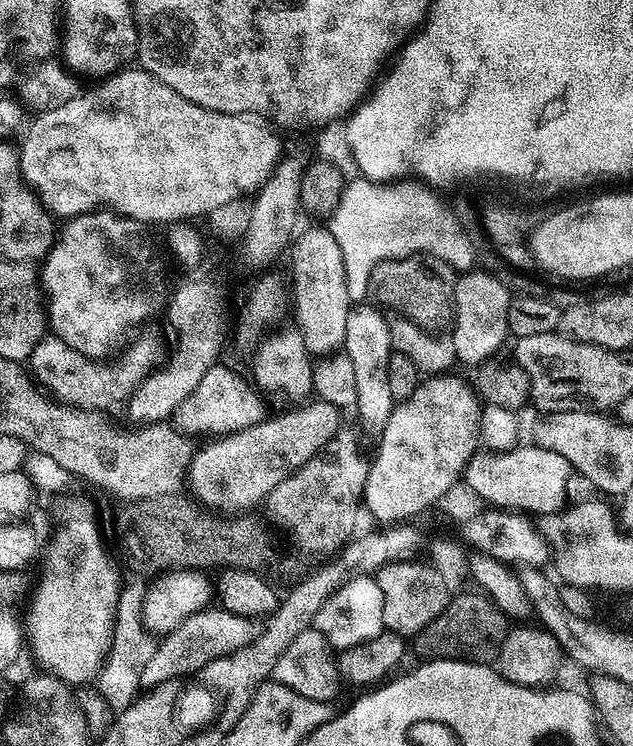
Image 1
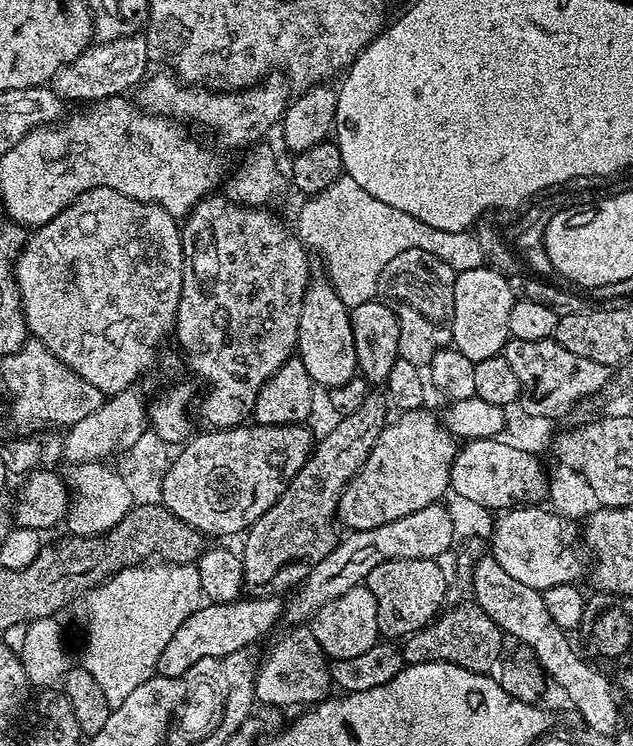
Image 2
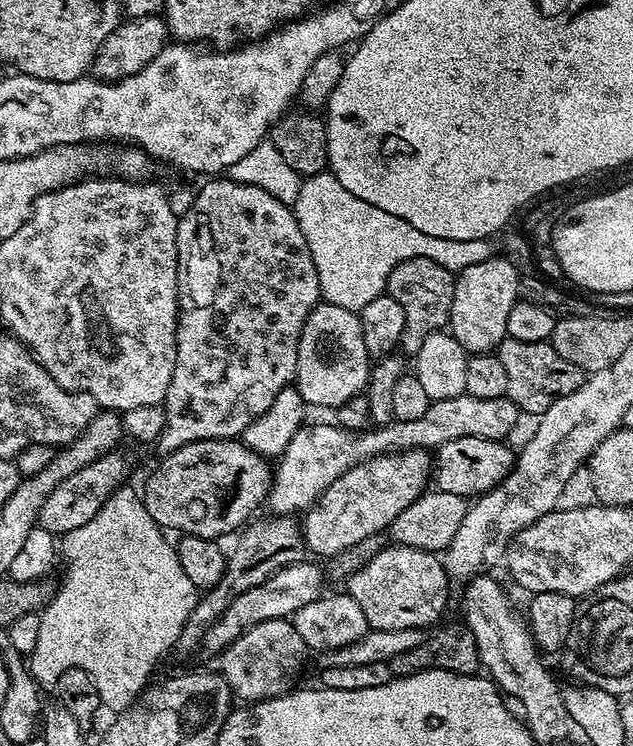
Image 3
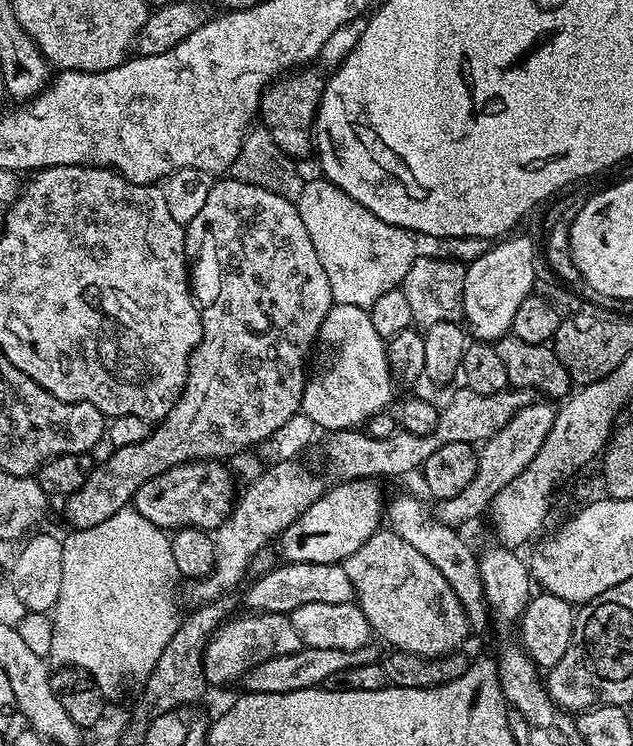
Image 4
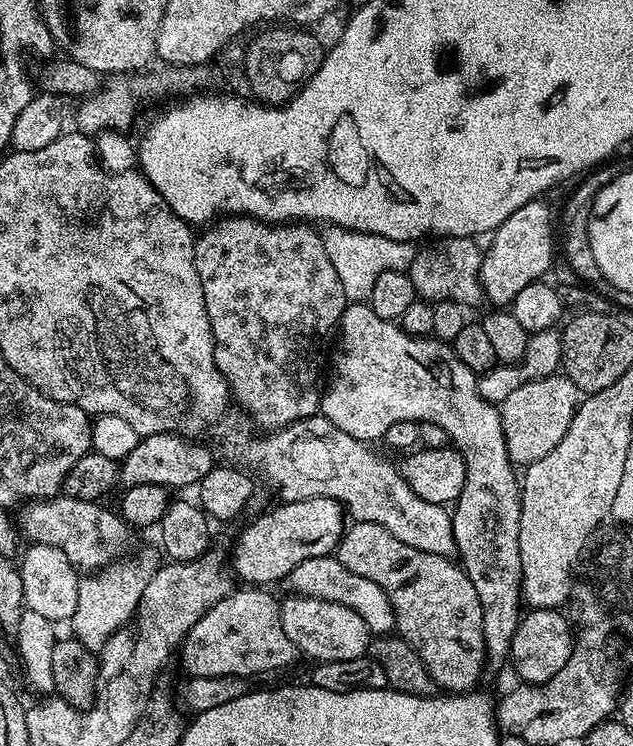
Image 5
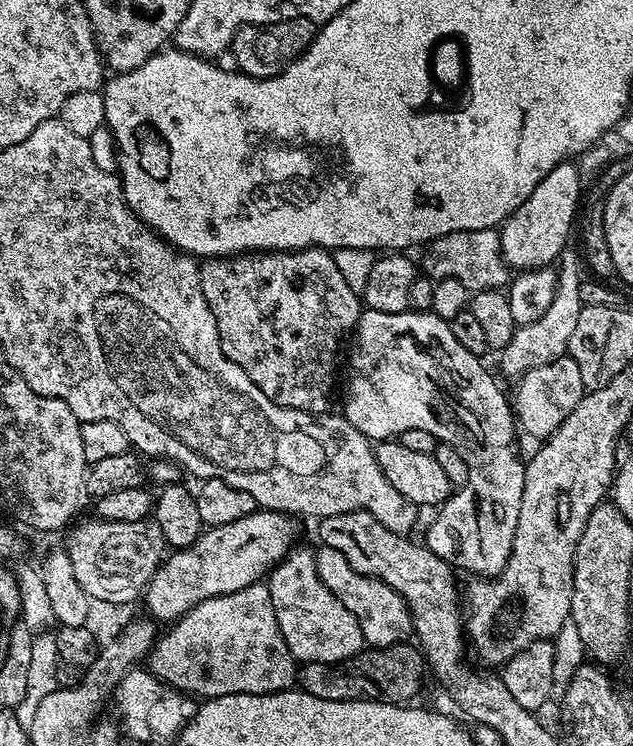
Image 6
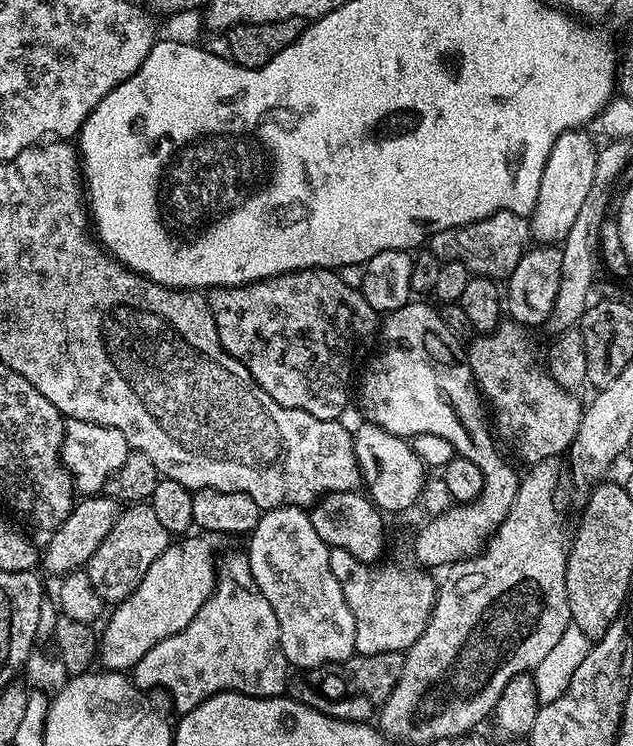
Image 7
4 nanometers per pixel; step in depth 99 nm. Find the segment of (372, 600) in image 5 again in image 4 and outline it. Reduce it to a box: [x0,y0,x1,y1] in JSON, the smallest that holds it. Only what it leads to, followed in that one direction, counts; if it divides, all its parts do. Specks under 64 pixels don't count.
[242,562,356,614]

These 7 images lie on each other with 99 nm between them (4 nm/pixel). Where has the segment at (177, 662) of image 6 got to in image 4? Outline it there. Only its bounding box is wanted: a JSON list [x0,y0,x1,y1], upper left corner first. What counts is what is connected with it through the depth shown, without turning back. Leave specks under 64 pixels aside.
[204,612,302,685]

